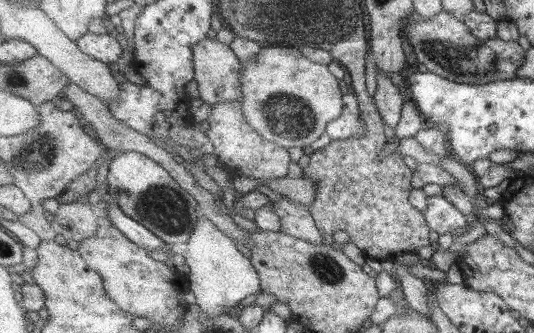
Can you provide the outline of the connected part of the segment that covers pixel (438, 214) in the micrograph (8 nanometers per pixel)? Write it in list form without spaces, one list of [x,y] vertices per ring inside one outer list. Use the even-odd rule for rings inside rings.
[[[443,195],[429,197],[425,217],[429,227],[439,236],[451,234],[453,229],[465,227],[469,223],[465,213],[461,213],[461,210]]]

